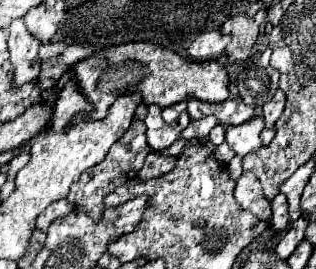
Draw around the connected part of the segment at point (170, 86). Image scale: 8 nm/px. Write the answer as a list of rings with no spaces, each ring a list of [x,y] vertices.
[[[129,42],[113,46],[77,62],[71,72],[71,78],[77,80],[83,96],[95,106],[93,118],[105,118],[109,106],[123,94],[139,92],[145,104],[157,104],[167,108],[185,100],[189,94],[205,102],[225,102],[229,94],[229,74],[223,64],[217,60],[195,62],[185,60],[177,52],[155,46],[151,42]]]

